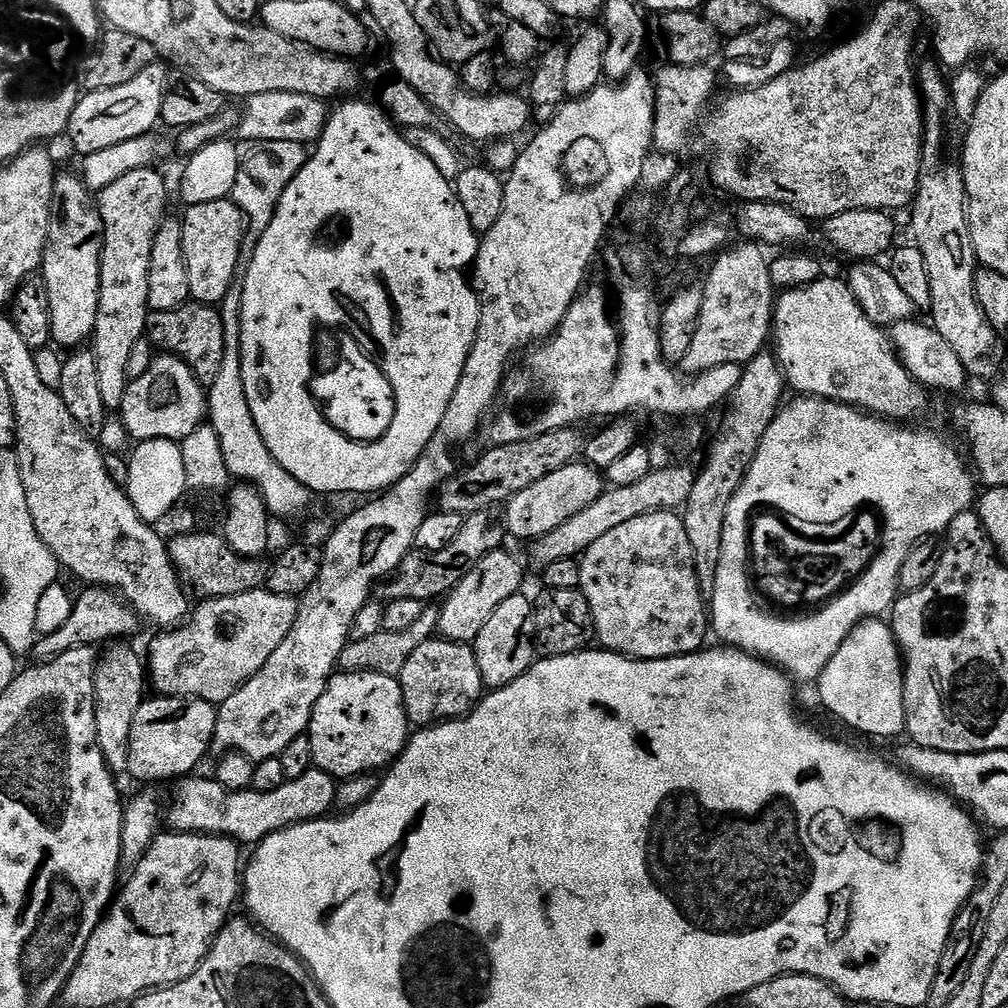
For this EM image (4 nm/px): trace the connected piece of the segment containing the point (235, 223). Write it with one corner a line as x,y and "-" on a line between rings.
231,198
194,204
187,211
182,216
182,250
190,297
197,304
218,306
222,298
226,298
226,290
230,290
230,284
234,282
239,247
242,246
244,236
245,216

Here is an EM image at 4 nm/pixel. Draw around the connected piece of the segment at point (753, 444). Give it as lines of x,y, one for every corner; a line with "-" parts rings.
775,355
755,356
743,365
743,369
740,385
727,401
728,413
725,414
712,445
711,440
707,445
708,457
705,458
704,465
699,465
694,490
690,490
688,503
682,509
686,535
690,537
690,546
694,550
696,573
701,585
704,586
716,583
718,562
722,558
722,534
726,526
726,510
730,510
730,502
740,488
745,474
750,470
758,446
785,399
784,369
780,367

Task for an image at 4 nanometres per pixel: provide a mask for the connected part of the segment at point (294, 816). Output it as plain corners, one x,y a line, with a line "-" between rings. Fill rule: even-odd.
309,766
304,769
301,776
285,779
278,790
269,792
254,792
239,788
227,788
222,786
215,778
208,780
201,774
189,774
179,781
180,789
172,796
172,809
167,809
166,824
173,832
205,832
208,836
229,836
241,845
255,846
265,840
270,834
274,834
283,828
289,828
292,824
301,824
311,820
323,820
336,808
337,777
332,776
326,770

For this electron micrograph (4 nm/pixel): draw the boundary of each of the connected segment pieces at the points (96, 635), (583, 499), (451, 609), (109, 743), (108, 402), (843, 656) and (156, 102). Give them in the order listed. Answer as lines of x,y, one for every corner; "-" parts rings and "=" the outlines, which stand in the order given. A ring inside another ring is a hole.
88,586
83,589
81,596
75,597
70,618
54,634
40,636
36,641
34,656
37,661
51,660
53,656
60,656
71,648
83,648
85,646
103,645
105,642
116,642
121,638
132,638
142,625
141,617
137,616
133,608
113,589
99,586
-
103,640
108,640
104,641
=
587,462
567,464
562,466
562,470
554,470
554,474
538,478
534,486
526,486
526,490
511,496
502,508
503,527
511,539
513,536
516,540
535,542
550,534
550,530
558,530
558,526
574,518
574,514
586,510
586,506
590,506
590,502
597,500
604,491
606,491
606,480
601,469
594,468
=
497,550
478,558
471,568
461,575
460,581
451,592
443,597
440,608
440,621
436,623
436,632
445,640
459,644
472,644
478,638
482,626
490,622
490,614
506,602
506,598
517,595
524,584
524,564
512,552
=
116,642
103,649
96,665
94,698
96,699
96,737
102,750
102,758
114,774
127,773
130,762
130,730
134,726
134,714
146,699
146,664
131,648
131,643
=
155,167
139,168
138,170
130,170
126,174
122,174
122,178
118,178
118,182
110,182
110,186
103,188
98,193
98,203
100,206
100,217
102,218
102,226
104,227
104,249
102,250
102,258
100,259
100,297
98,298
98,322
94,326
94,334
90,341
90,350
94,354
94,362
98,362
98,382
102,393
102,402
109,410
120,410
124,407
124,395
130,383
126,374
126,365
130,362
130,354
134,351
134,346
138,346
140,340
145,339
146,325
148,323
148,295
150,294
150,254
154,246
154,238
156,231
160,229
161,220
165,219
166,212
164,207
168,204
168,188
164,185
162,177
156,173
=
873,618
856,624
822,670
818,687
821,702
842,723
868,736
896,736
905,731
904,661
891,623
=
157,62
146,66
138,78
125,82
123,86
85,91
78,106
74,106
74,114
70,114
66,140
80,151
81,157
85,157
98,154
98,150
107,150
109,146
130,142
130,138
147,136
155,124
161,123
164,96
169,90
168,68
163,62

